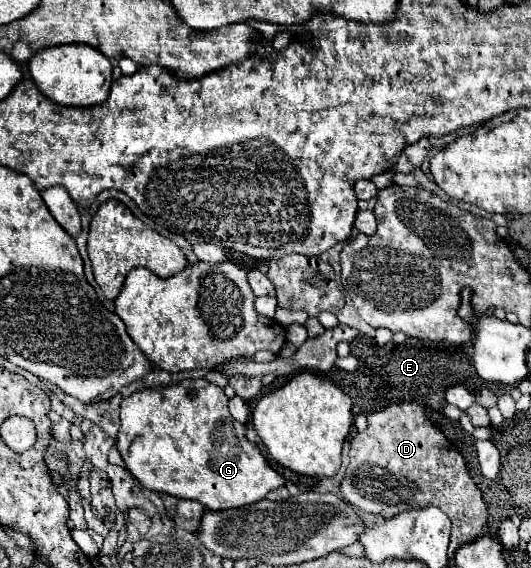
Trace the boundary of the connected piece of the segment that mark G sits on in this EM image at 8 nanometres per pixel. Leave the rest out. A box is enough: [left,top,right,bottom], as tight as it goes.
[117,378,285,510]

